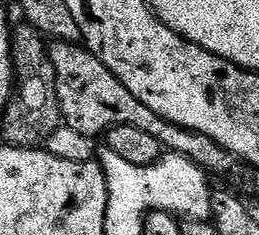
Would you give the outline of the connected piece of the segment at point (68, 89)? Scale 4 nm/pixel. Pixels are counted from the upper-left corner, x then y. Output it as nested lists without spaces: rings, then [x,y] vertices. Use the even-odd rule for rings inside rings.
[[[56,42],[50,48],[52,72],[56,75],[56,101],[60,107],[60,119],[70,130],[78,130],[93,138],[107,134],[111,128],[137,128],[159,142],[161,149],[192,160],[209,173],[224,172],[228,168],[230,154],[215,144],[209,136],[200,136],[154,114],[126,86],[122,86],[112,71],[94,53],[76,42]]]

